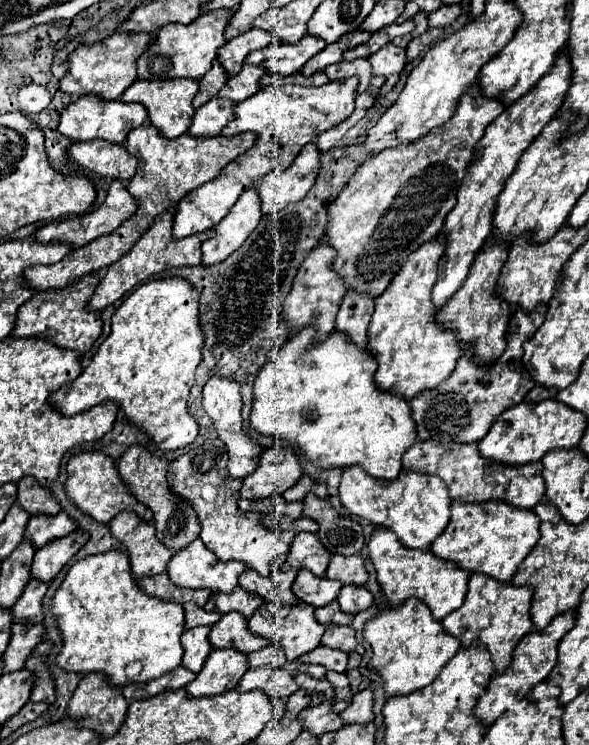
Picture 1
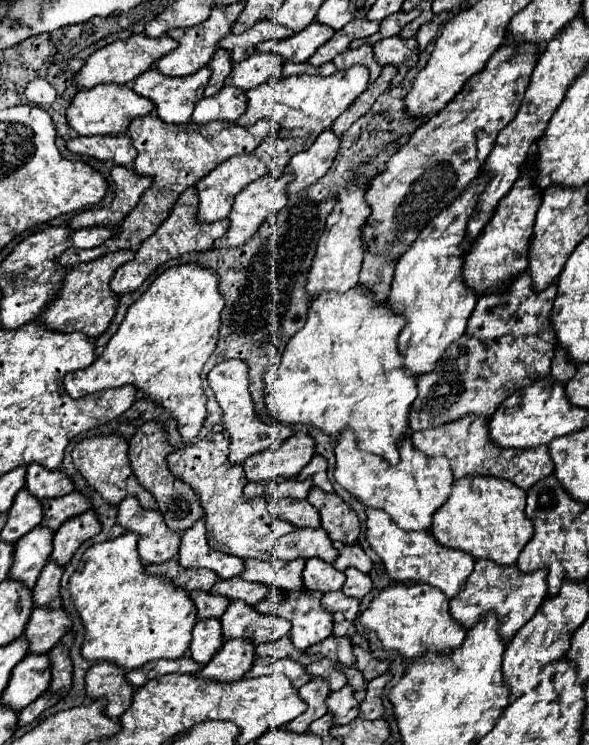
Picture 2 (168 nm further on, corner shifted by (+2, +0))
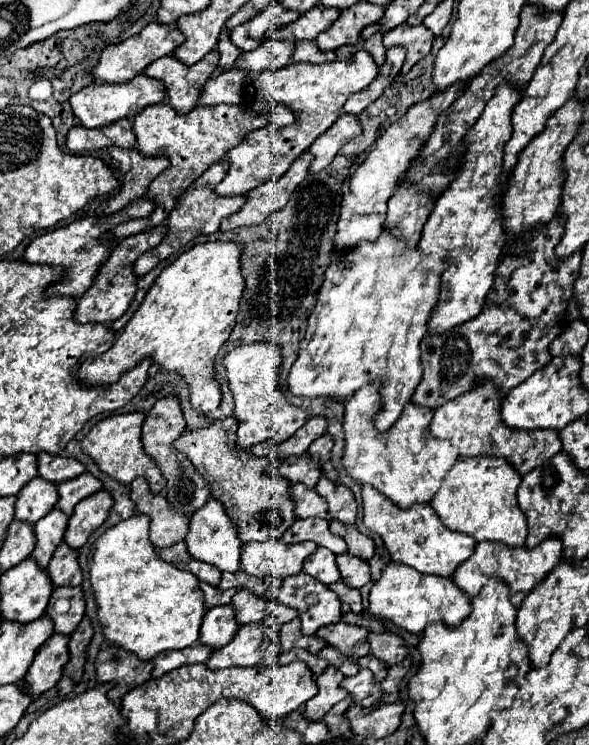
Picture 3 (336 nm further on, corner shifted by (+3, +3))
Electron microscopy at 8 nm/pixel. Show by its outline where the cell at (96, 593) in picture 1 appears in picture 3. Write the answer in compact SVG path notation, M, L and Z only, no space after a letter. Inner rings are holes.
M134 515L118 525L114 525L112 529L108 529L106 533L102 533L96 541L94 541L94 553L92 553L92 563L90 563L90 585L92 585L92 593L94 593L94 599L96 599L96 605L98 605L98 621L100 621L100 627L102 627L102 633L104 633L104 641L116 645L116 647L122 647L126 651L132 651L136 653L140 659L152 659L154 655L162 653L162 651L168 651L168 649L184 649L184 647L190 647L198 641L198 631L200 631L200 623L202 623L202 617L206 613L204 609L204 595L198 587L198 579L194 575L190 575L188 571L182 571L170 563L164 563L158 555L156 555L156 549L154 545L150 543L148 539L148 525L150 525L150 519L146 515Z

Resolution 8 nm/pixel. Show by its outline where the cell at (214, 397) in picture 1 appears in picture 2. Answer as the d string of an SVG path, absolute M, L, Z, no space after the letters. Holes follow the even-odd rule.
M223 360L209 372L207 380L209 380L209 386L211 386L219 406L223 408L223 414L225 414L223 416L225 432L231 438L229 462L243 464L245 458L265 450L267 446L271 446L275 442L275 438L279 436L279 430L281 430L283 424L281 422L269 422L267 424L267 422L259 420L259 416L255 414L253 400L251 400L251 394L249 394L249 366L247 366L247 362Z

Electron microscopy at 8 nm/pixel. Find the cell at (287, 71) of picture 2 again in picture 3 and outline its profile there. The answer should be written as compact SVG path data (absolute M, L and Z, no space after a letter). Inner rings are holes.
M308 40L296 43L294 61L296 61L296 63L298 63L298 61L305 61L313 64L323 64L327 62L325 53L318 49L315 42Z

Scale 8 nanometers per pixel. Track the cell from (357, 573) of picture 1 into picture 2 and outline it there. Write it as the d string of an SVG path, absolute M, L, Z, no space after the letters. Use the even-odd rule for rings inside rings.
M335 542L335 548L339 548L339 558L335 560L335 568L345 570L349 566L361 570L361 572L369 572L371 570L371 560L365 554L365 550L359 544L343 544L343 542Z

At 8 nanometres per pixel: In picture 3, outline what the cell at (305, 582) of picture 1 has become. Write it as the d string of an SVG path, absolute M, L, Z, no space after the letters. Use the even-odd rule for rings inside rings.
M318 547L310 557L304 559L304 571L324 585L330 585L340 579L336 555L328 549L322 549L322 547Z

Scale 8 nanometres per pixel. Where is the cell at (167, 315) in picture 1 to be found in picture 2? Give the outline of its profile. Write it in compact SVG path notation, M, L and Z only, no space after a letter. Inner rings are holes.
M195 262L167 268L127 310L125 320L109 340L105 352L91 366L65 376L67 394L71 398L83 398L103 388L133 384L177 418L183 442L193 440L207 416L201 370L219 340L223 306L225 298L219 292L219 276L215 270Z

